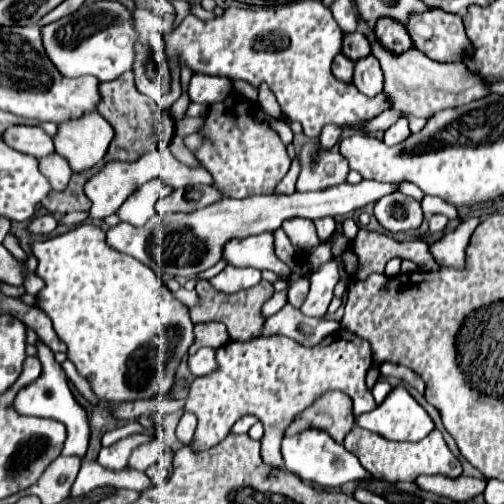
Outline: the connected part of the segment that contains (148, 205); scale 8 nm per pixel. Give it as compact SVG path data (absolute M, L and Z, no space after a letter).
M150 180L142 184L118 210L120 220L132 226L144 226L156 214L156 202L160 198L166 198L170 192L172 188L168 184L162 184L162 180Z

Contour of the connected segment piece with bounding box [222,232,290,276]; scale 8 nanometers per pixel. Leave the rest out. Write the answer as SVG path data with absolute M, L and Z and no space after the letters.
M262 232L258 236L246 236L242 240L230 240L226 244L222 258L226 264L236 268L258 268L272 270L278 276L290 276L290 266L276 258L274 254L274 236L272 232Z

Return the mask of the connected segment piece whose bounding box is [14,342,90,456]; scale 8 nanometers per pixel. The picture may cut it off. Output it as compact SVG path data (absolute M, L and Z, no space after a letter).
M42 342L38 344L38 358L42 362L42 374L36 382L32 382L30 386L26 386L18 392L14 406L20 414L26 414L26 416L46 416L46 418L60 420L68 430L68 444L64 446L62 454L64 456L84 456L84 452L88 448L88 438L90 438L90 424L88 424L86 410L76 402L62 366L54 360L54 354Z

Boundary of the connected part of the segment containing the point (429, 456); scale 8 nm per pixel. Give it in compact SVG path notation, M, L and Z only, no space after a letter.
M354 426L350 430L350 434L346 436L344 440L344 446L346 450L350 450L358 460L360 464L376 478L376 480L382 480L382 482L390 482L390 484L396 484L396 482L414 482L420 474L442 474L442 476L450 476L450 478L456 478L462 470L458 458L448 450L440 430L434 430L430 432L430 436L426 436L424 440L416 442L416 444L410 444L410 442L390 442L374 432L368 432L360 426Z

